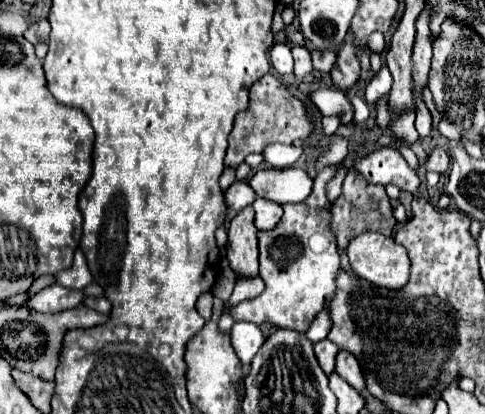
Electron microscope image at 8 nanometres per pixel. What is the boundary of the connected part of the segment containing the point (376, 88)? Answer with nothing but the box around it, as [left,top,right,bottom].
[365,66,391,108]

